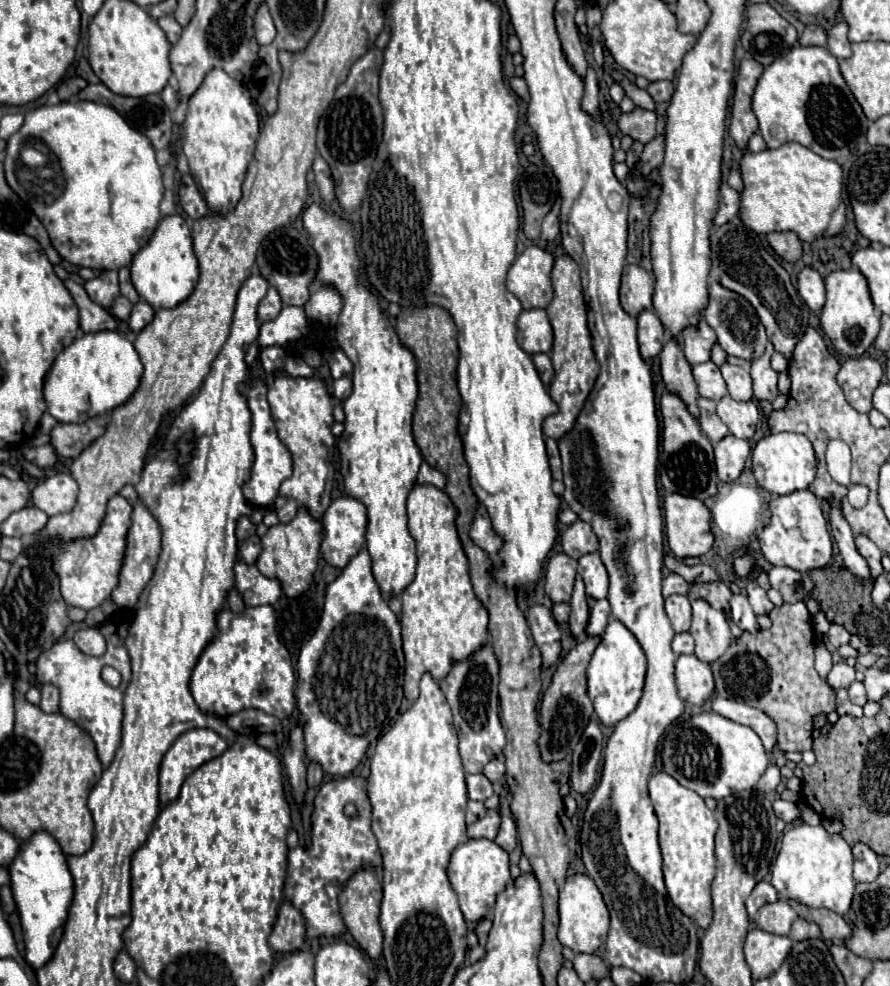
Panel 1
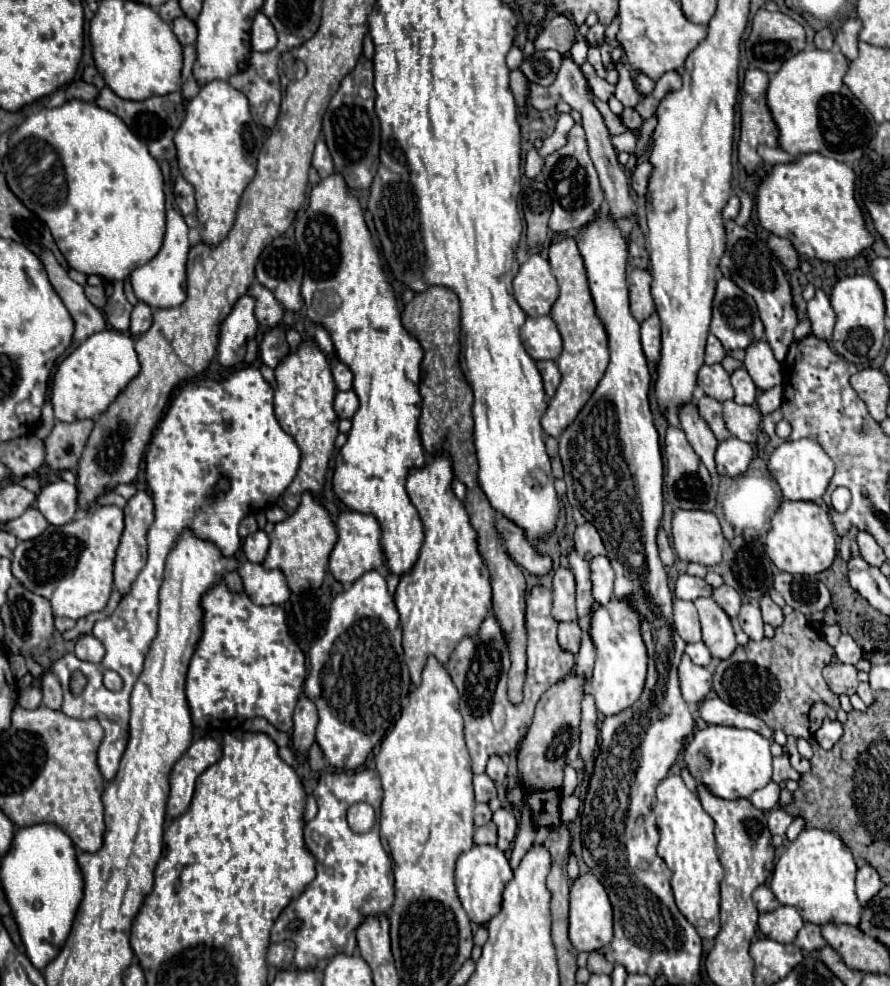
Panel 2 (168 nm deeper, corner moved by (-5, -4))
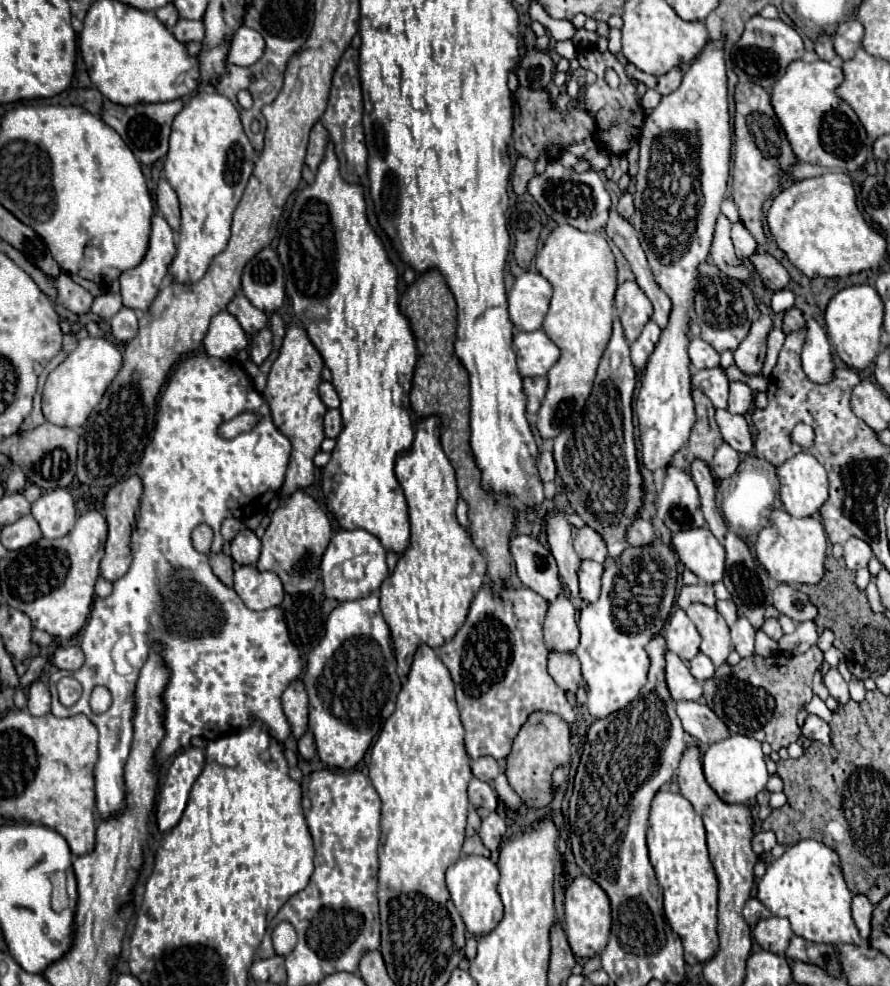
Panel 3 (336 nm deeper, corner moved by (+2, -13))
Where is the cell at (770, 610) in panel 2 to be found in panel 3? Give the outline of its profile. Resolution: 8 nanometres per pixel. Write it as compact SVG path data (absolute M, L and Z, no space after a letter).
M765 619L765 623L763 623L761 629L763 629L771 639L775 639L775 641L779 641L779 639L783 637L783 629L781 629L781 625L779 625L777 619Z

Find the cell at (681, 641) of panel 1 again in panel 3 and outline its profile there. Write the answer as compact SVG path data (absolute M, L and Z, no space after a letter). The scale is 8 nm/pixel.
M699 653L691 663L689 663L689 669L691 669L691 675L697 679L697 681L705 681L705 679L711 679L713 675L715 675L715 665L713 665L713 661L707 657L707 655L703 655L703 653Z

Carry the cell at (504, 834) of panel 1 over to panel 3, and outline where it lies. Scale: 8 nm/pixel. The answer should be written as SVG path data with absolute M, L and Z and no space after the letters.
M493 811L493 813L489 813L489 817L483 819L479 837L481 837L483 845L485 845L489 851L497 851L499 845L501 845L501 841L503 841L503 837L505 837L505 831L507 831L505 819Z

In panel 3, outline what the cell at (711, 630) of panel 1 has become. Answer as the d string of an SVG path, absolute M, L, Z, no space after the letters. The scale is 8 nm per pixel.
M691 603L685 613L689 615L689 619L695 623L703 637L701 651L717 667L723 665L731 653L731 635L723 617L713 607L707 607L703 603Z

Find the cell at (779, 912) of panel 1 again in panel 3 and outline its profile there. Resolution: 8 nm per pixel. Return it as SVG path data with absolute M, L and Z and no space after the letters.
M781 917L763 919L753 929L753 937L759 943L759 947L765 951L771 951L775 955L785 955L791 935L793 935L791 923Z

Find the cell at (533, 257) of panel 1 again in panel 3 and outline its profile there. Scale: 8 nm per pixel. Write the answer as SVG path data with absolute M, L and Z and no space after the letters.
M525 271L519 275L509 291L509 319L517 331L537 331L547 315L551 301L549 281L535 273Z

